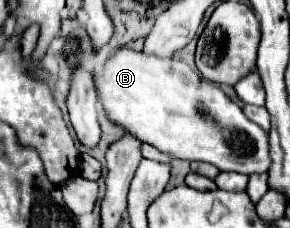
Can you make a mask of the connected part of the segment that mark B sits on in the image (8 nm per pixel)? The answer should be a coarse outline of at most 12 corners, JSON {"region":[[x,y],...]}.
{"region":[[121,48],[109,120],[173,158],[263,174],[269,134],[177,58]]}

